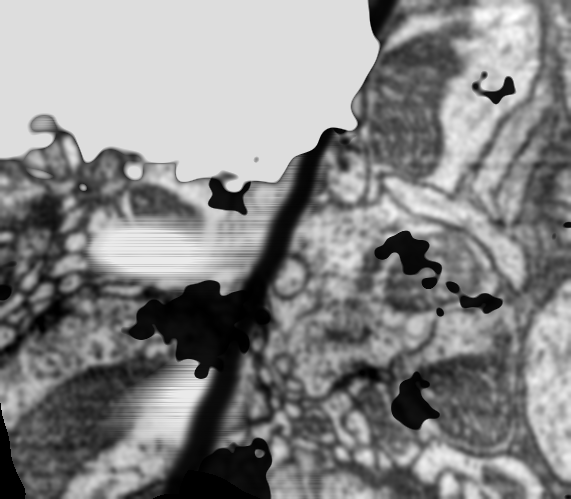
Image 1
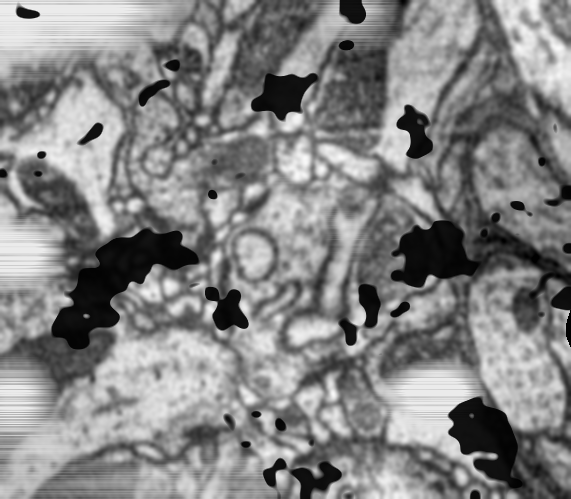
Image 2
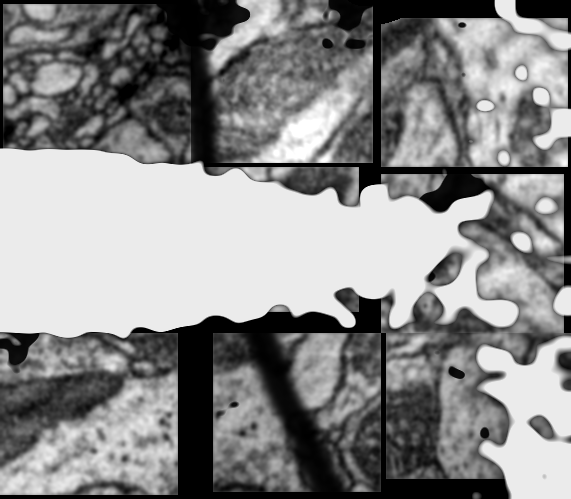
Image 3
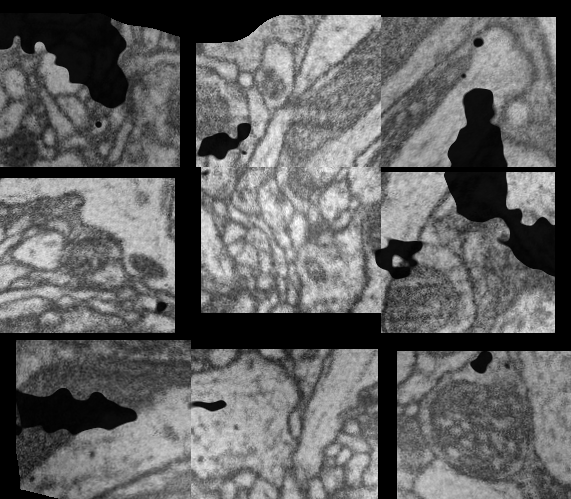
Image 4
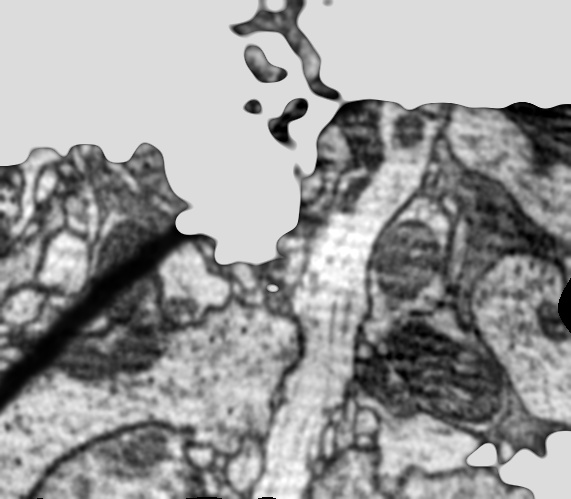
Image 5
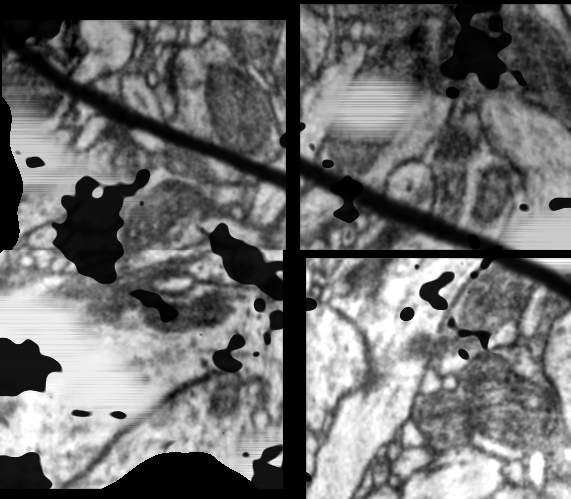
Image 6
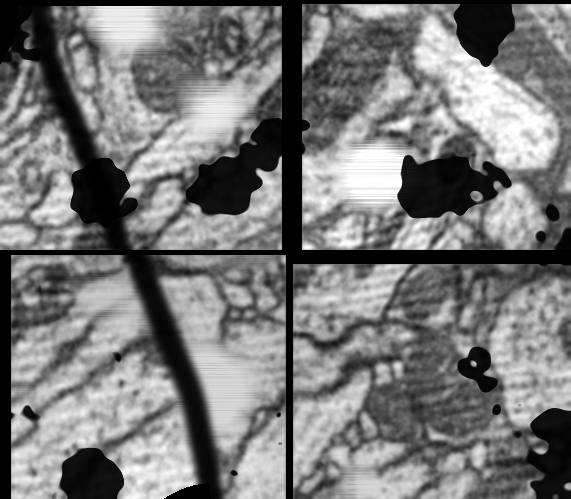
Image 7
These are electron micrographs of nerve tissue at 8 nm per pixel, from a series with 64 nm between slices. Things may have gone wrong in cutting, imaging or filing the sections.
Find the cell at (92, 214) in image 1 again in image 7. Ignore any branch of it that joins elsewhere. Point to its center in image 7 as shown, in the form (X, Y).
(63, 202)

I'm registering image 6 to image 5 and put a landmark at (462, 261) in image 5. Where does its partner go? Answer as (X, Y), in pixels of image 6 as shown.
(547, 305)

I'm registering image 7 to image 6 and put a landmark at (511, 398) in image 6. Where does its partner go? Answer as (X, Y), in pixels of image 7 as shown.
(456, 389)

